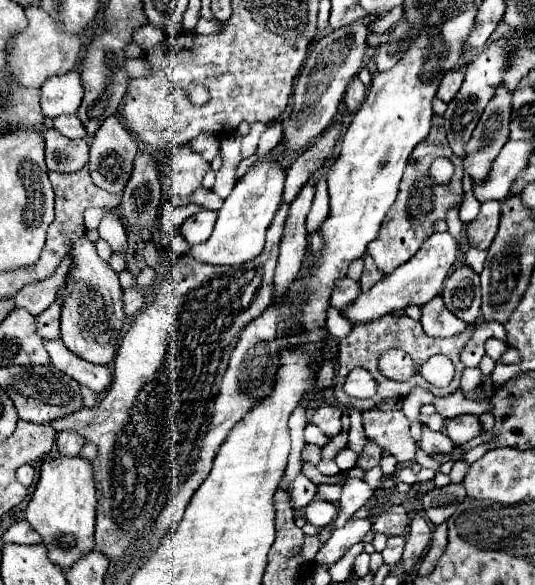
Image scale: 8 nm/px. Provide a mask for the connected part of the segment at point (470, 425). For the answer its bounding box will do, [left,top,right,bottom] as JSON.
[446,415,482,445]

